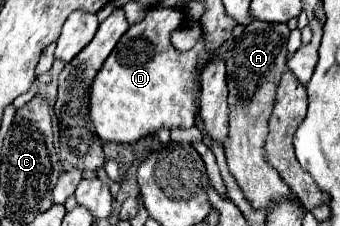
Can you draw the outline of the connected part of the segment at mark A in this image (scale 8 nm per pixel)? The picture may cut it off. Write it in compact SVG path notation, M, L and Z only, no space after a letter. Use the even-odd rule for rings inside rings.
M254 20L250 22L238 38L232 38L222 46L222 58L228 68L228 138L224 140L226 160L232 176L242 188L244 196L252 202L254 208L268 210L272 200L292 198L292 190L278 176L278 172L268 166L264 158L264 138L268 134L268 116L272 112L276 84L286 70L286 40L290 28L286 24L270 24Z

